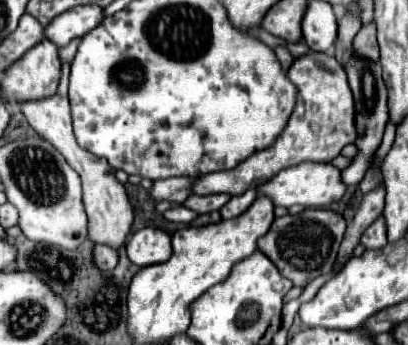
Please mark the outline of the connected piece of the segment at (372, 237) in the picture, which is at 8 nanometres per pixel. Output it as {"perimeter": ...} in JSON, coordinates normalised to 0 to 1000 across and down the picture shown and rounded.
{"perimeter":[[[939,623],[924,629],[924,635],[900,658],[900,670],[895,670],[890,687],[885,687],[885,704],[890,704],[900,722],[934,722],[934,716],[949,710],[949,658],[944,658]]]}

